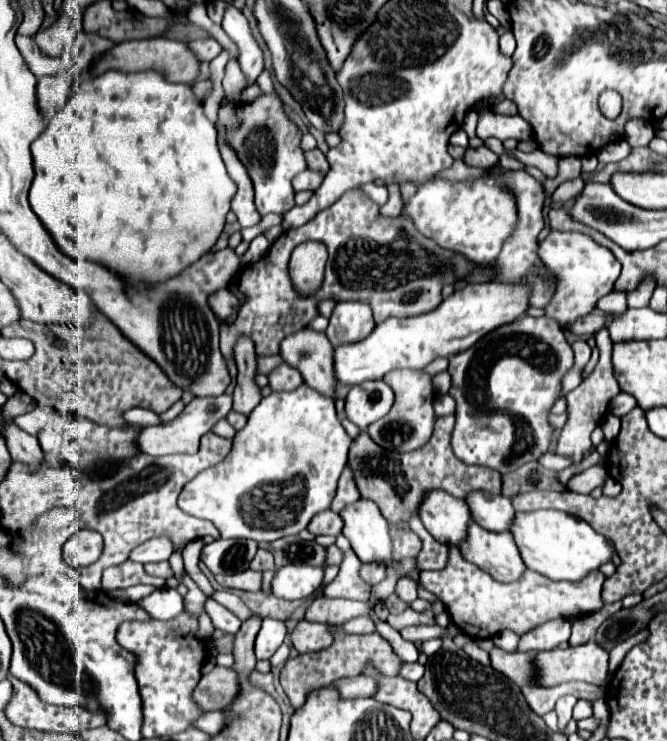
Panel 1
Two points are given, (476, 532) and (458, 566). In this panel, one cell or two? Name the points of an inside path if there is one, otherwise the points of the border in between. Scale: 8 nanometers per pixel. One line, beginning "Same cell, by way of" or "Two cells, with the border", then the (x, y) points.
Two cells, with the border (459, 547), (465, 560), (485, 570), (497, 582), (513, 583), (520, 581), (521, 576), (528, 569)

